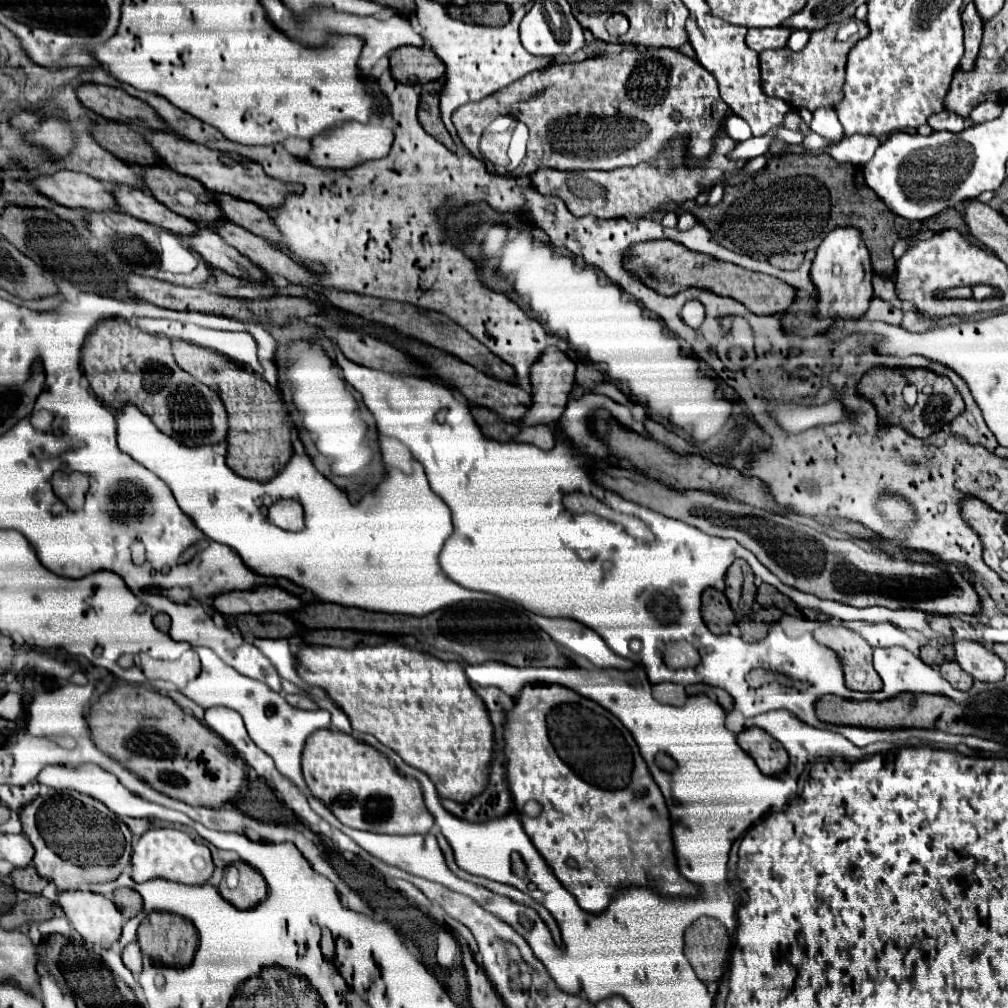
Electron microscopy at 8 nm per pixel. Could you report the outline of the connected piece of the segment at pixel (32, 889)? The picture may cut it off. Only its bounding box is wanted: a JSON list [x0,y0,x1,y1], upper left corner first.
[10,865,48,895]

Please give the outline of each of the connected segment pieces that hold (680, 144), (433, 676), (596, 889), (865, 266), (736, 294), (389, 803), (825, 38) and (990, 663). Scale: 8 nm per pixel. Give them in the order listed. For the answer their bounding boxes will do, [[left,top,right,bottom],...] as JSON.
[[530,129,746,219],[298,643,494,803],[504,685,698,915],[810,227,872,319],[622,239,794,315],[302,729,434,835],[760,19,868,111],[956,641,1006,683]]

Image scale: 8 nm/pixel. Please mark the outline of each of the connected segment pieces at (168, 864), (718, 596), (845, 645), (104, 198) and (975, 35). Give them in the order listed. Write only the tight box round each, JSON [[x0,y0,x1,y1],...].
[[132,829,214,885],[702,589,736,635],[814,625,882,693],[34,171,120,211],[960,3,982,71]]

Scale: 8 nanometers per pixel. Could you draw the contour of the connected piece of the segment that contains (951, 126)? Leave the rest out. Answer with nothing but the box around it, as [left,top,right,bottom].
[928,111,966,133]

